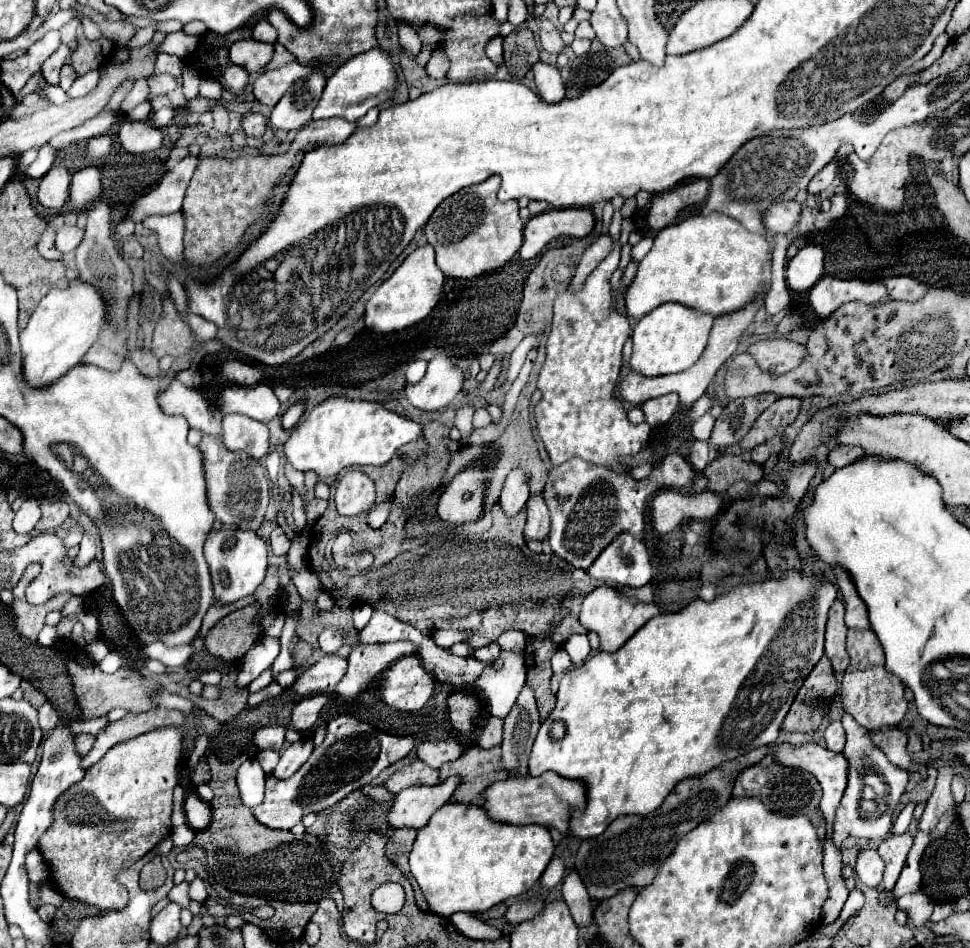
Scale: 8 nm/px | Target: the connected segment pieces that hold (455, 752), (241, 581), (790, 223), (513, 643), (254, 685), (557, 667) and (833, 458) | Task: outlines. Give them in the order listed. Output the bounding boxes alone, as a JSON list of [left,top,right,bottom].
[[418,737,464,769],[204,529,268,605],[764,201,802,235],[496,631,526,653],[248,669,272,693],[552,649,572,675],[828,445,864,467]]

